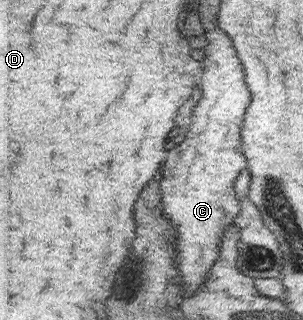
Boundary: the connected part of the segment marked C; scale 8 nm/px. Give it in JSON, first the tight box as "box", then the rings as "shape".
{"box":[160,26,252,299],"shape":[[[216,26],[208,28],[205,35],[209,45],[204,59],[204,96],[194,114],[194,126],[169,151],[162,170],[164,178],[160,181],[165,215],[176,227],[177,265],[186,299],[204,291],[204,285],[221,258],[225,236],[242,212],[236,186],[241,172],[249,164],[242,142],[244,120],[252,104],[246,68],[228,32]]]}

